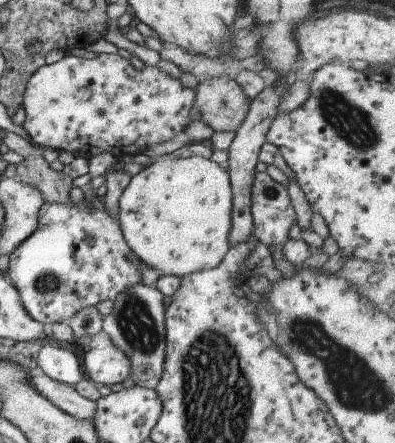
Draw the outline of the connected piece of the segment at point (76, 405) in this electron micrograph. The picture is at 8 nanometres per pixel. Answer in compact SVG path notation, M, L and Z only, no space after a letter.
M40 371L31 374L31 385L37 393L47 397L65 413L79 421L89 421L95 427L93 417L97 411L96 401L81 396L73 386L55 381Z

